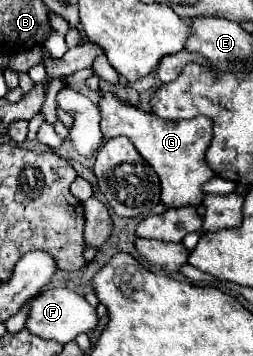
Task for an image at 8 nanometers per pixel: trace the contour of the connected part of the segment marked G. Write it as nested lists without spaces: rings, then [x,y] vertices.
[[[102,93],[100,99],[102,113],[102,133],[106,139],[116,135],[128,135],[138,153],[152,165],[160,177],[160,201],[166,207],[198,207],[204,199],[200,185],[210,181],[214,171],[206,163],[206,149],[212,141],[212,121],[208,117],[196,117],[190,121],[168,121],[160,119],[154,113],[142,113],[136,107],[118,101],[112,93]]]

